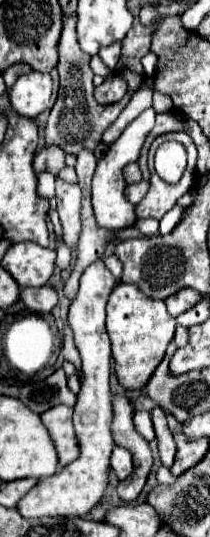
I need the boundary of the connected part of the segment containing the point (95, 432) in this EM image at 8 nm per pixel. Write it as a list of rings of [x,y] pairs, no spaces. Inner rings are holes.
[[[103,261],[91,263],[83,275],[81,275],[81,287],[71,303],[69,309],[69,325],[75,333],[75,347],[81,355],[81,391],[77,395],[75,411],[73,411],[73,425],[75,425],[75,437],[79,445],[79,457],[65,465],[61,471],[57,471],[51,477],[39,479],[35,489],[19,501],[17,511],[27,517],[69,517],[79,515],[83,517],[89,513],[91,507],[95,507],[107,487],[107,469],[109,469],[109,457],[115,447],[111,437],[111,391],[109,391],[109,371],[111,371],[111,345],[109,335],[105,329],[105,305],[107,297],[111,295],[115,287],[115,277],[111,271],[103,265]]]

